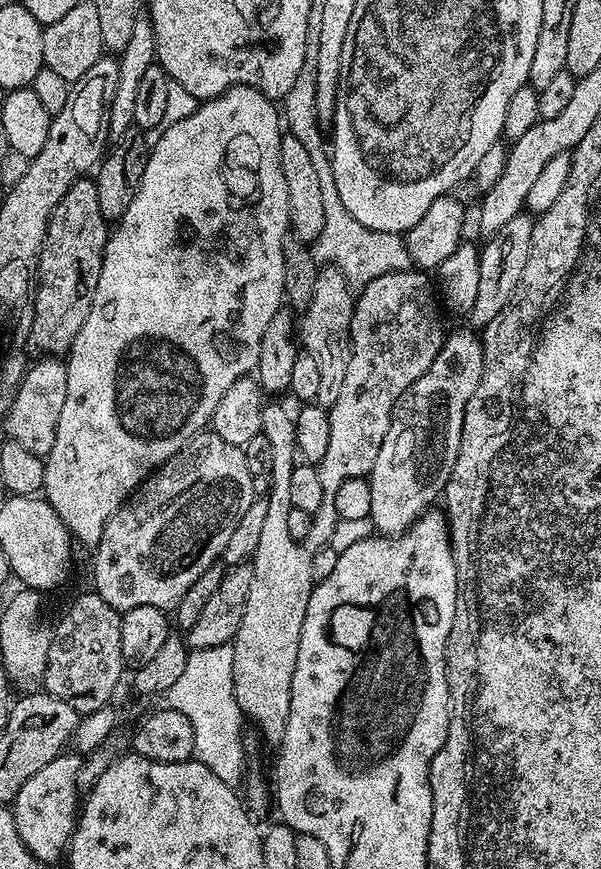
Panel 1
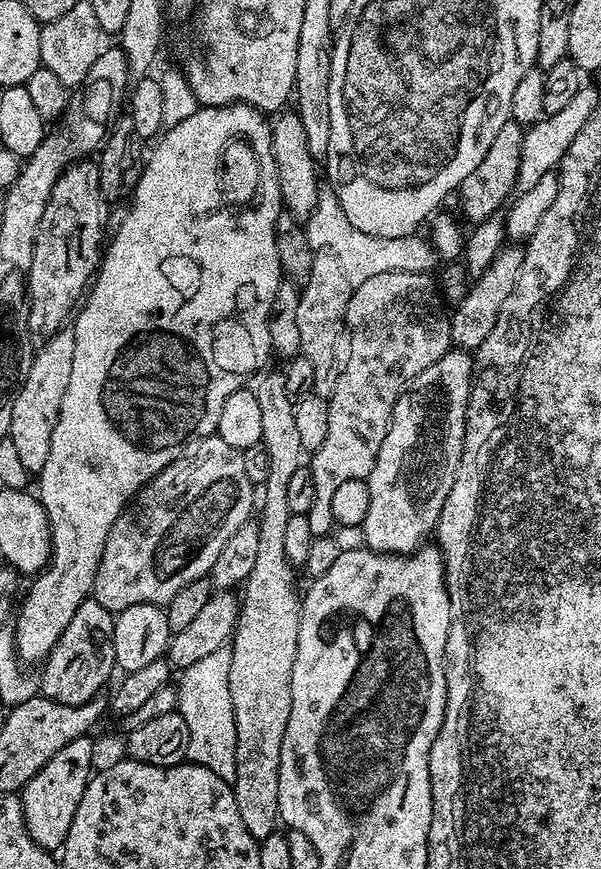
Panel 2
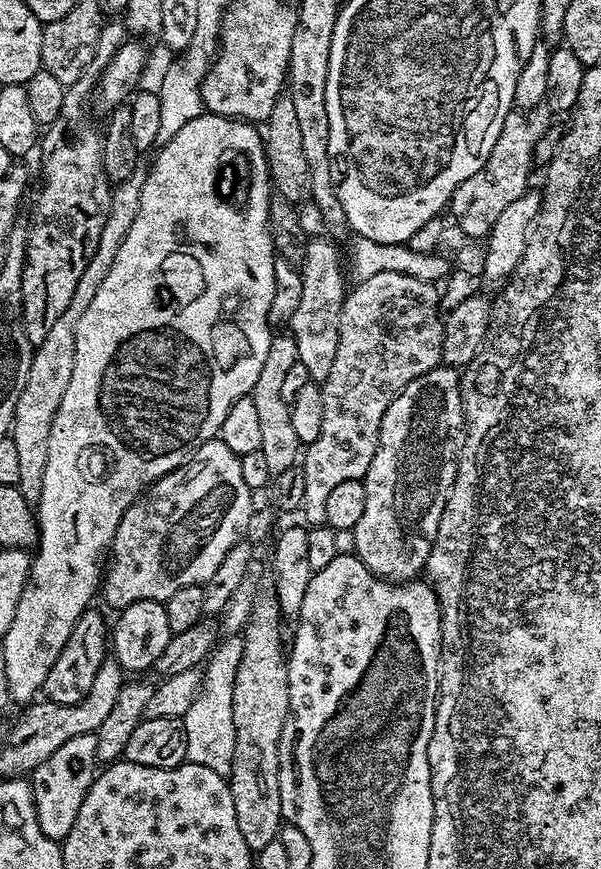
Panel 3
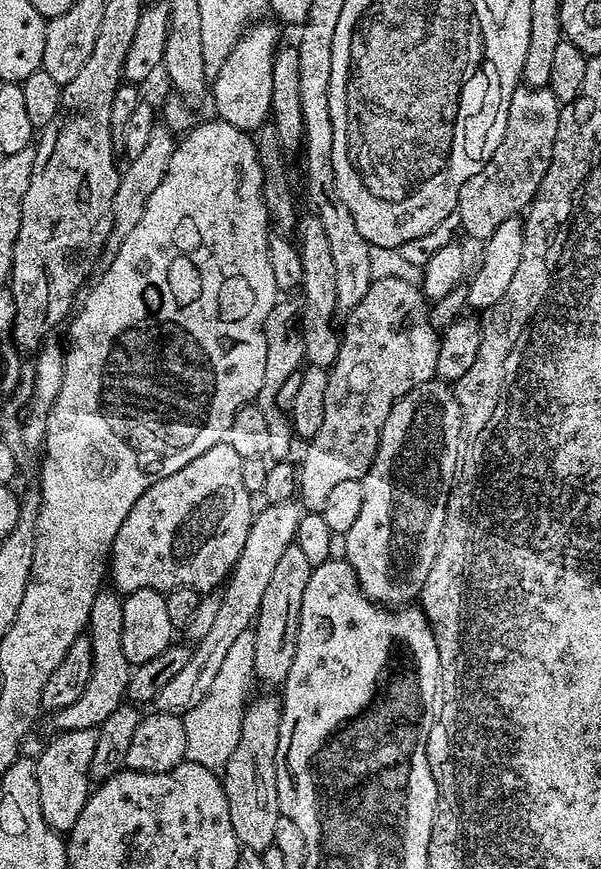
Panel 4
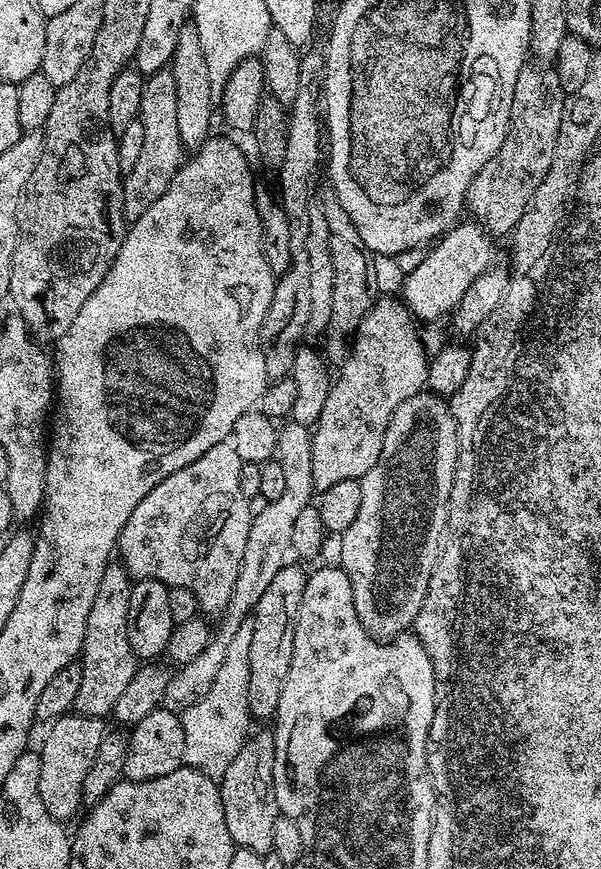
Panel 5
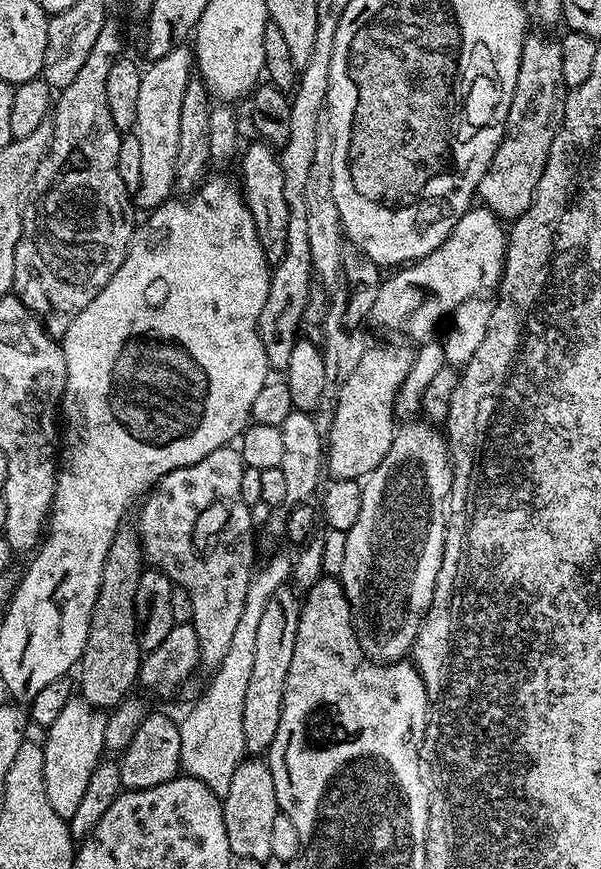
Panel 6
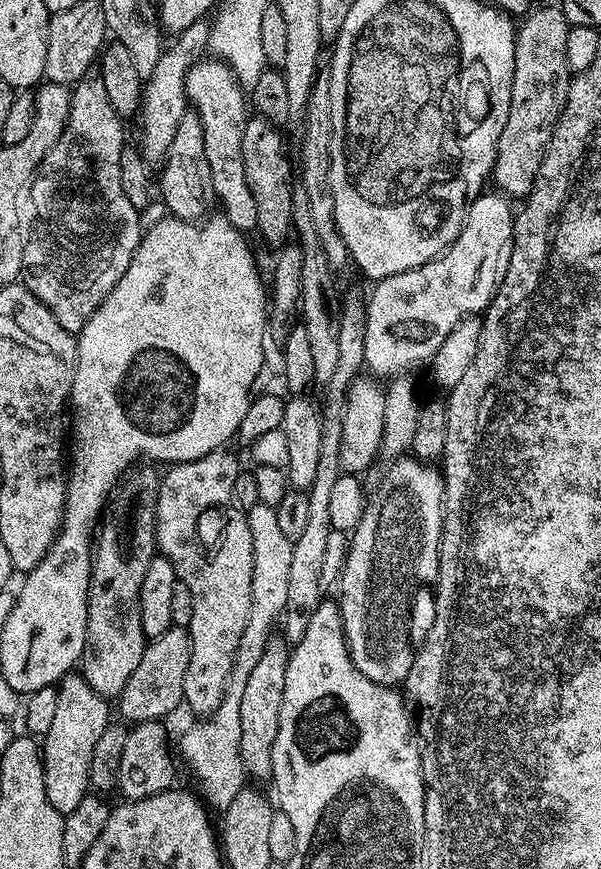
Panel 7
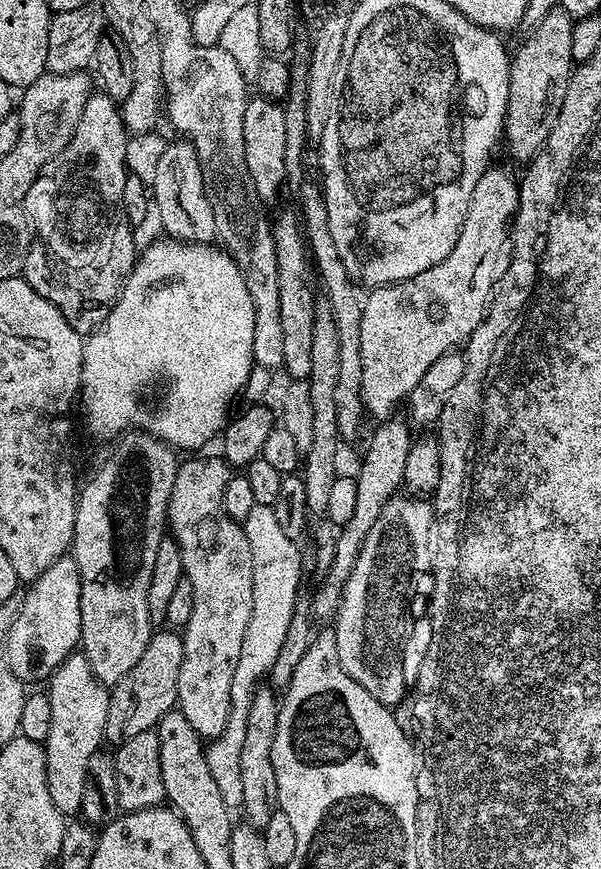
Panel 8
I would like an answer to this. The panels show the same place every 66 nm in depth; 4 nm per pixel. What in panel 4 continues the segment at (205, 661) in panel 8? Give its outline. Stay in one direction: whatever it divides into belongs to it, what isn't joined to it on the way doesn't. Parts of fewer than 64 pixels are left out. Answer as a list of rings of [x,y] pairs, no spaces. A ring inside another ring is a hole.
[[[221,442],[210,446],[206,454],[198,454],[194,462],[186,462],[182,470],[174,470],[166,478],[154,482],[134,502],[126,522],[118,526],[118,534],[112,543],[110,553],[110,584],[121,594],[153,588],[162,593],[173,592],[176,588],[193,588],[201,594],[219,589],[227,581],[232,567],[246,546],[246,534],[254,515],[253,497],[242,486],[242,462],[244,461],[234,446]]]

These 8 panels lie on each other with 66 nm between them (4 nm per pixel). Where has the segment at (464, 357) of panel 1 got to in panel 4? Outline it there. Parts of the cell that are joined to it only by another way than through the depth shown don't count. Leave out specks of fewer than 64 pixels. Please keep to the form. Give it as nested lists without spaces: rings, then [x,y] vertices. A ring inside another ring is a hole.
[[[433,378],[414,386],[400,399],[390,410],[386,418],[386,426],[382,426],[382,438],[376,451],[374,462],[370,470],[364,476],[362,486],[362,510],[358,518],[354,521],[354,526],[346,534],[346,559],[351,568],[356,571],[356,577],[362,589],[375,604],[387,606],[393,610],[408,606],[419,597],[420,591],[424,589],[426,574],[430,574],[430,566],[434,566],[434,558],[440,549],[440,539],[444,529],[444,519],[446,518],[446,506],[448,505],[448,495],[458,479],[458,469],[462,464],[462,437],[464,435],[464,415],[460,409],[460,404],[456,401],[455,391],[445,381]]]

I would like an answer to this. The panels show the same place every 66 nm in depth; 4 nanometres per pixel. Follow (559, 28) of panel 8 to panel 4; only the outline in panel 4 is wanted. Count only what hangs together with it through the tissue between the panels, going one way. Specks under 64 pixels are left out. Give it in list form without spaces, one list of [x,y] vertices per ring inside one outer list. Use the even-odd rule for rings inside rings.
[[[518,86],[510,98],[510,110],[506,118],[506,134],[502,142],[498,142],[498,150],[462,186],[458,194],[455,215],[460,216],[460,224],[468,236],[477,242],[483,242],[512,216],[520,216],[528,205],[536,198],[538,186],[542,186],[542,178],[546,178],[546,170],[550,166],[550,158],[554,154],[554,138],[558,138],[558,118],[562,105],[547,88],[530,88]]]

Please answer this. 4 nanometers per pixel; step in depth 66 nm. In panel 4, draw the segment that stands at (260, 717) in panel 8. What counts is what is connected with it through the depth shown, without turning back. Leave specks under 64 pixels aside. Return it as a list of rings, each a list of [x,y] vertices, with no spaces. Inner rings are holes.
[[[293,542],[281,555],[273,577],[262,596],[262,606],[254,622],[255,634],[254,666],[255,677],[260,681],[279,687],[283,685],[294,658],[297,644],[297,626],[300,624],[303,591],[310,580],[314,565],[307,561],[302,549]]]

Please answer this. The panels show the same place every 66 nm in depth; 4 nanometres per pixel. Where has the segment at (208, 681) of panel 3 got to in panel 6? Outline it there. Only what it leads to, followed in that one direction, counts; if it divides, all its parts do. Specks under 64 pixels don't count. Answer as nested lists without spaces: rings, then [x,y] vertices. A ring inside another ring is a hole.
[[[276,556],[265,568],[255,569],[250,586],[246,590],[246,606],[242,606],[242,618],[238,618],[238,627],[234,630],[234,638],[230,641],[230,650],[226,652],[226,658],[220,663],[220,667],[211,673],[212,682],[208,689],[201,691],[195,697],[192,709],[185,714],[184,720],[179,721],[180,737],[182,738],[182,750],[180,751],[180,766],[187,775],[198,778],[210,786],[210,790],[223,798],[230,790],[230,782],[234,779],[234,770],[238,770],[241,760],[245,759],[246,734],[242,734],[242,706],[245,706],[246,686],[249,685],[250,676],[253,673],[254,645],[257,639],[258,622],[261,621],[262,612],[266,604],[278,589],[285,587],[292,571],[292,560],[289,557]]]

